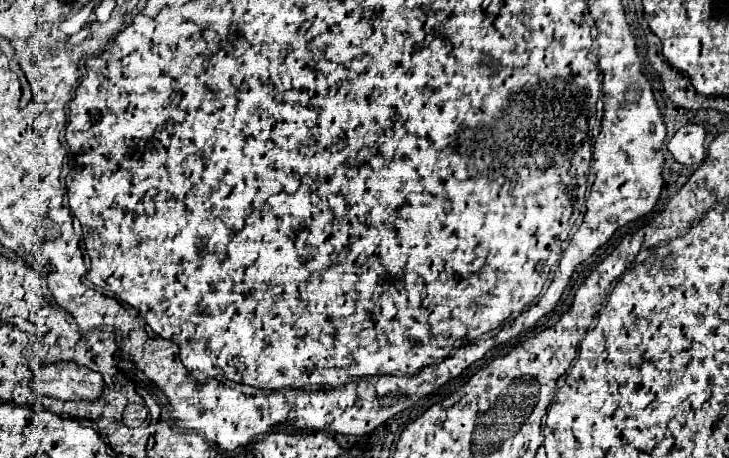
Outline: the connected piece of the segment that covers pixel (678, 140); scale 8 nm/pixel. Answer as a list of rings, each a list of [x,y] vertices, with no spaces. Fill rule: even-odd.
[[[688,124],[674,134],[668,150],[680,164],[700,164],[704,160],[704,138],[706,130],[702,124]]]

